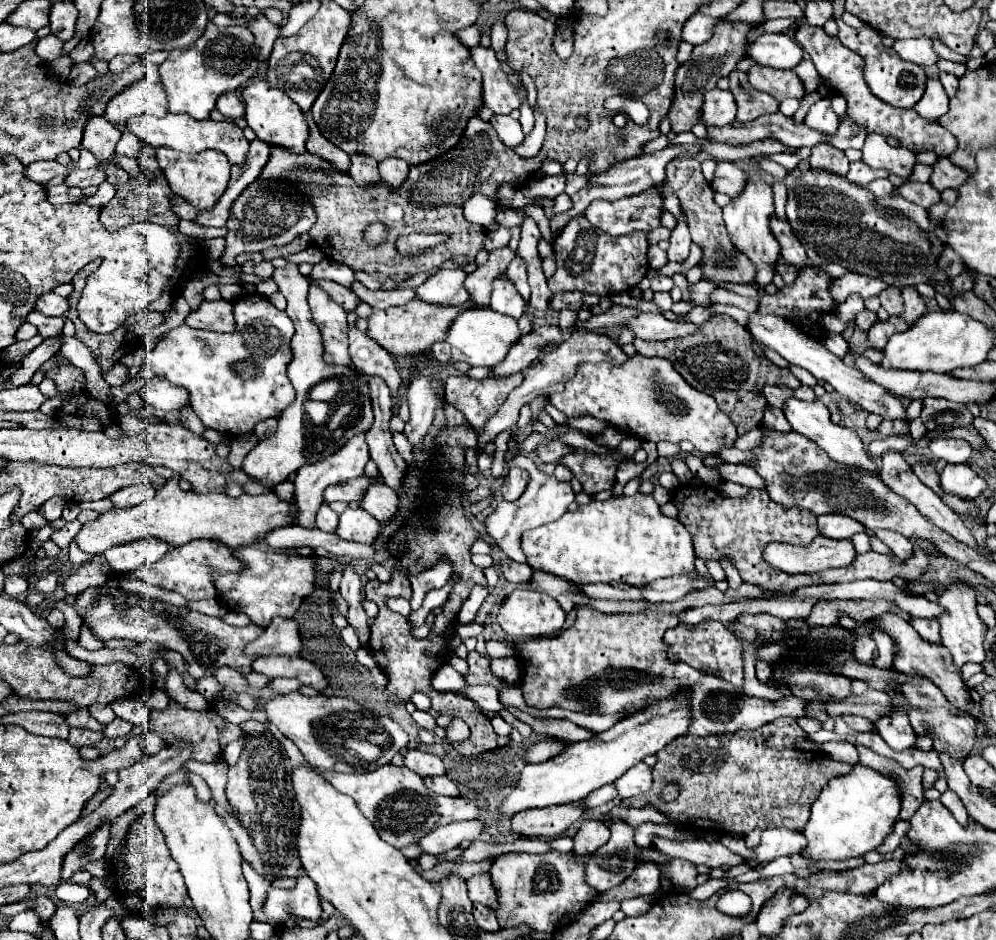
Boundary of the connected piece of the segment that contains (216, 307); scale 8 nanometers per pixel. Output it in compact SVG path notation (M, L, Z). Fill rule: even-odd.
M227 300L203 302L197 310L193 310L187 316L185 324L191 328L203 328L203 330L215 330L215 332L233 332L235 320L233 320L231 302L227 302Z

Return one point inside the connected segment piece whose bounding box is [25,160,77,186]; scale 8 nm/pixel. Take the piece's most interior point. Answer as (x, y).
(42, 172)

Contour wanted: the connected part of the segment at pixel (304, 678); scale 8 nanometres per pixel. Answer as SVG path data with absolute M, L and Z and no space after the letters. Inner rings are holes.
M277 654L263 656L253 662L253 672L265 674L269 678L277 678L277 676L297 678L303 684L313 686L317 690L327 688L327 680L321 674L321 670L301 656L277 656Z

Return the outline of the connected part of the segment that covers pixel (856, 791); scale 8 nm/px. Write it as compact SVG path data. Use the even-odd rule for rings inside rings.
M855 764L849 774L833 778L811 806L811 818L803 830L807 846L799 854L809 860L807 868L813 872L817 862L849 860L875 850L891 834L899 806L901 800L895 784L867 766Z

